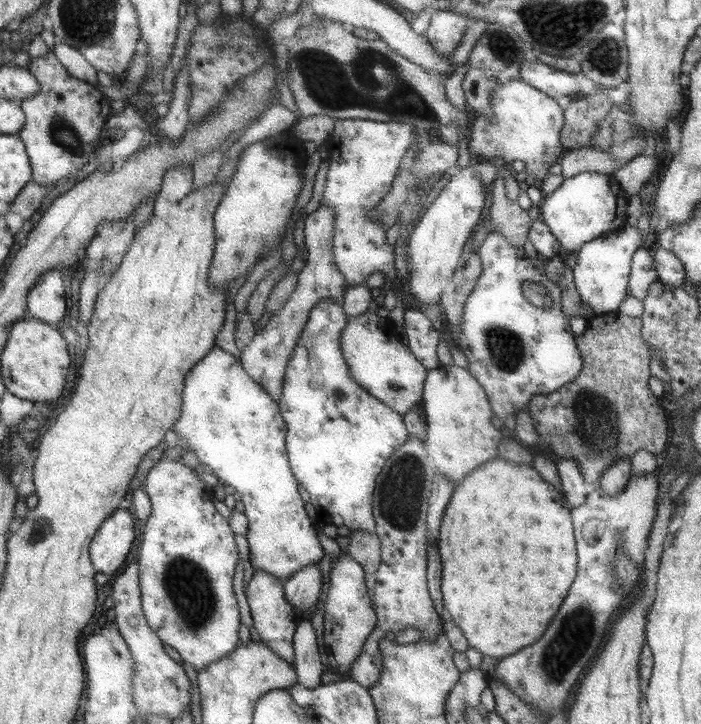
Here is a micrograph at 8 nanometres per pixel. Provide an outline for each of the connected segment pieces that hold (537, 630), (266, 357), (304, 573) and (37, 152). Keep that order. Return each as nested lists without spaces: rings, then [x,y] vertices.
[[[493,458],[459,482],[443,518],[439,550],[445,562],[445,608],[463,628],[471,648],[483,656],[503,660],[523,648],[531,648],[547,632],[577,578],[579,540],[575,540],[573,522],[573,504],[531,464]]]
[[[319,206],[317,212],[309,214],[305,220],[305,234],[307,234],[307,252],[309,258],[305,260],[307,268],[301,272],[299,286],[295,288],[295,294],[289,298],[289,302],[283,306],[283,310],[273,316],[267,326],[255,336],[251,346],[243,350],[241,362],[247,374],[255,378],[277,402],[285,398],[285,382],[287,382],[287,368],[289,362],[293,360],[293,354],[303,338],[303,332],[311,320],[311,312],[317,308],[319,302],[325,300],[337,300],[345,302],[345,288],[349,286],[349,280],[341,274],[341,270],[335,264],[335,226],[337,226],[337,210],[333,206]]]
[[[313,564],[287,580],[287,600],[295,606],[299,616],[309,610],[313,612],[319,604],[319,594],[323,592],[323,574],[319,564]]]
[[[49,50],[45,56],[31,58],[27,68],[39,78],[43,90],[33,98],[23,100],[21,106],[27,114],[27,124],[17,136],[25,140],[33,160],[35,176],[31,182],[51,188],[71,178],[75,170],[83,168],[83,164],[87,164],[103,146],[105,140],[101,138],[101,132],[113,116],[113,102],[99,86],[73,76],[55,50]]]

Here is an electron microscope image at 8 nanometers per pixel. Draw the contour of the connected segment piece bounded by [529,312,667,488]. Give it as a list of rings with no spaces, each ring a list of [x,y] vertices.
[[[621,312],[595,314],[591,318],[591,328],[585,334],[577,336],[579,348],[583,352],[583,360],[587,362],[587,368],[583,368],[579,380],[573,380],[571,384],[563,386],[559,392],[539,394],[529,404],[529,412],[533,414],[537,430],[543,438],[543,448],[539,452],[551,458],[565,458],[579,462],[583,476],[589,480],[591,488],[599,488],[599,480],[603,478],[603,474],[619,460],[631,458],[639,450],[655,456],[663,450],[667,442],[667,418],[655,394],[649,392],[647,388],[647,380],[649,380],[647,364],[651,356],[647,354],[645,348],[647,342],[643,340],[641,328],[643,328],[643,320],[635,316],[625,316]]]

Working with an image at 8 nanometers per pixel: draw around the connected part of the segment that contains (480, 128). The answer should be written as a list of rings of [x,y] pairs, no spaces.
[[[523,78],[521,80],[513,80],[513,82],[507,82],[503,84],[501,88],[495,90],[493,94],[493,116],[481,116],[481,114],[473,114],[473,126],[471,126],[471,144],[469,144],[469,152],[473,156],[473,160],[505,160],[509,162],[515,162],[515,160],[521,160],[525,162],[525,172],[531,176],[529,180],[533,180],[535,184],[541,184],[547,176],[551,176],[551,168],[559,162],[559,158],[563,158],[563,154],[567,152],[565,144],[563,144],[563,130],[567,126],[567,114],[565,110],[559,106],[559,102],[541,92],[539,88],[535,88],[533,84],[525,82]]]

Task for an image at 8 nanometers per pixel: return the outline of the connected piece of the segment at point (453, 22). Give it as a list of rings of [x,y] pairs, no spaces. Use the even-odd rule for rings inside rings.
[[[435,10],[429,22],[431,28],[427,32],[433,48],[443,56],[451,56],[463,44],[469,20],[471,16],[467,14],[457,14],[451,10]]]

